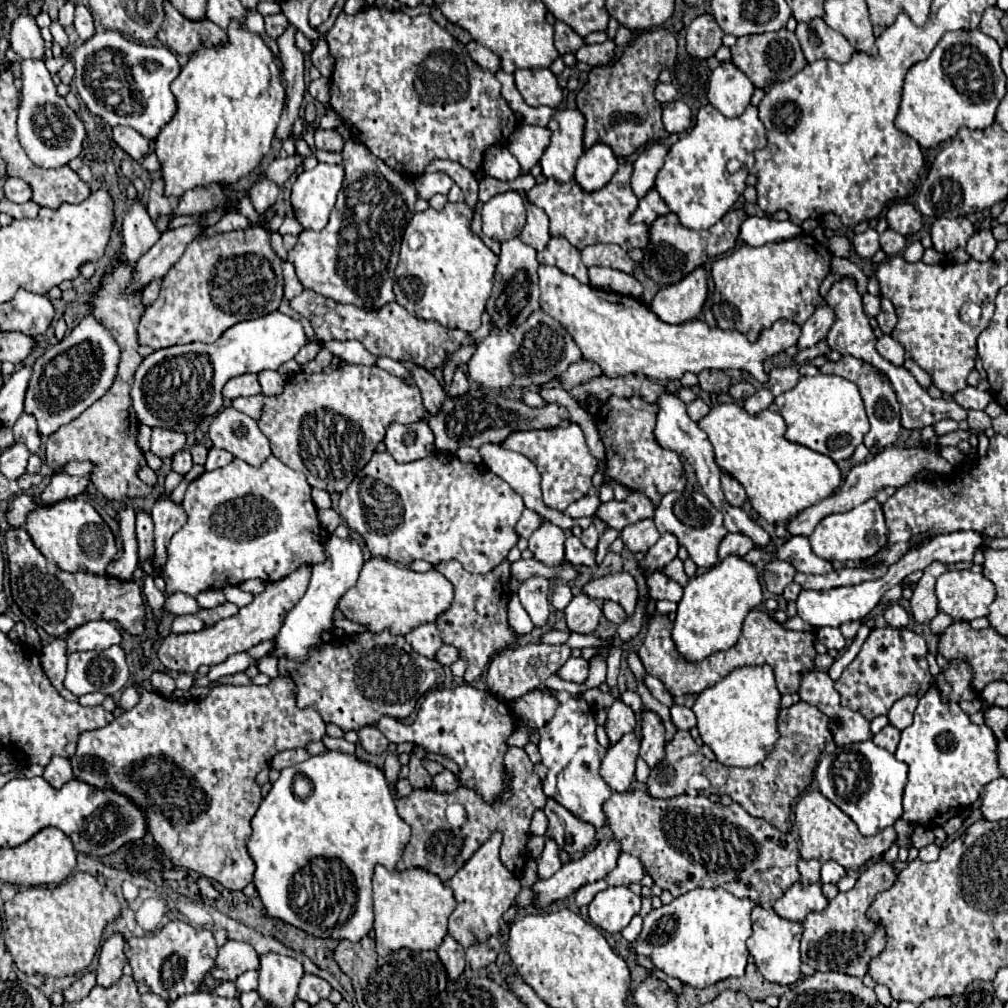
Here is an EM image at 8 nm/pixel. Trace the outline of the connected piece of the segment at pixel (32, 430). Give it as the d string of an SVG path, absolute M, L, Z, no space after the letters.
M22 413L22 417L14 425L14 437L16 437L18 443L24 443L30 453L38 453L40 451L42 441L40 441L40 435L36 431L36 423L34 423L34 419L30 419L30 415Z

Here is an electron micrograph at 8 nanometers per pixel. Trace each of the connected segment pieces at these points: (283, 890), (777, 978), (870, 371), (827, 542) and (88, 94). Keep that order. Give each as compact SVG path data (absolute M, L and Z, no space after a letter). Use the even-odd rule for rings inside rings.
M328 751L324 755L316 755L316 757L306 759L304 763L298 763L298 765L282 769L278 781L272 785L270 793L260 803L256 815L252 817L252 837L248 841L248 853L256 863L256 871L254 871L252 883L254 883L260 899L262 899L262 905L264 905L268 917L274 917L274 919L280 919L280 921L284 921L288 925L294 925L294 927L298 927L298 929L314 935L314 937L348 939L348 941L356 943L356 941L360 941L362 937L368 935L368 931L372 929L372 923L374 923L374 915L372 915L372 873L374 873L374 867L376 865L384 865L388 871L396 871L396 863L398 863L408 839L410 839L410 827L400 819L400 815L396 811L396 805L394 805L394 799L392 799L392 793L390 793L390 787L386 783L384 773L378 767L372 767L368 763L358 761L354 755ZM300 775L310 781L310 793L304 799L294 793L294 781Z
M760 905L752 911L752 937L746 941L746 947L758 967L758 971L764 975L764 979L780 985L792 985L800 979L800 937L802 937L802 923L786 921L780 915L776 915L774 909L764 909Z
M846 355L840 363L832 363L828 361L824 367L822 367L822 373L834 373L834 375L842 375L850 381L854 381L862 393L862 399L864 399L864 405L866 405L866 413L868 413L868 419L870 419L870 431L864 435L864 445L870 449L870 447L888 447L892 445L898 437L900 437L900 431L902 431L902 425L900 425L900 407L898 407L898 401L896 401L896 395L894 395L894 389L890 387L890 383L886 383L886 379L882 379L874 367L870 367L868 363L862 363L860 359L854 359L850 355Z
M868 499L862 505L846 511L828 515L816 525L814 533L810 535L810 545L816 557L826 561L860 561L874 557L884 545L888 543L888 529L884 523L882 505L876 499Z
M104 31L104 33L96 33L92 39L88 39L86 43L78 45L72 53L74 57L74 65L76 65L76 75L74 75L74 85L76 85L76 91L80 95L80 99L86 103L86 107L102 117L104 121L108 121L112 127L114 125L128 125L132 129L136 129L138 133L142 133L146 139L156 139L158 131L172 119L174 111L176 111L176 99L170 91L170 83L178 77L180 73L180 65L176 61L176 55L166 49L166 47L148 47L148 45L140 45L140 43L132 43L132 41L126 41L118 31ZM102 49L112 49L112 51L118 51L128 69L128 57L136 57L134 65L130 67L130 77L132 77L132 91L140 97L140 105L142 105L142 111L138 113L132 113L132 115L118 115L114 113L112 109L104 109L104 105L100 105L94 97L94 93L90 91L90 87L84 83L84 67L88 63L90 57L94 57L98 51Z

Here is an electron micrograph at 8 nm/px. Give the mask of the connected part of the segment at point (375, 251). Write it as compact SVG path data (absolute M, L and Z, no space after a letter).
M348 139L342 149L342 167L346 171L344 185L338 193L336 207L330 215L328 225L322 231L302 231L298 235L298 243L288 251L288 261L296 265L296 273L304 289L320 293L338 303L350 303L362 307L366 311L378 311L386 303L394 301L394 269L398 263L400 243L406 225L414 215L414 203L418 199L414 181L410 177L398 175L394 169L386 167L382 159L374 157L366 145L356 143L356 139Z

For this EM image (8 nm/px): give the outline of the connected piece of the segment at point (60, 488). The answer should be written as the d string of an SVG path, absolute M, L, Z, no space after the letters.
M70 463L66 469L54 473L50 485L42 491L40 505L48 507L64 499L74 499L76 495L84 493L84 489L90 485L90 463Z

